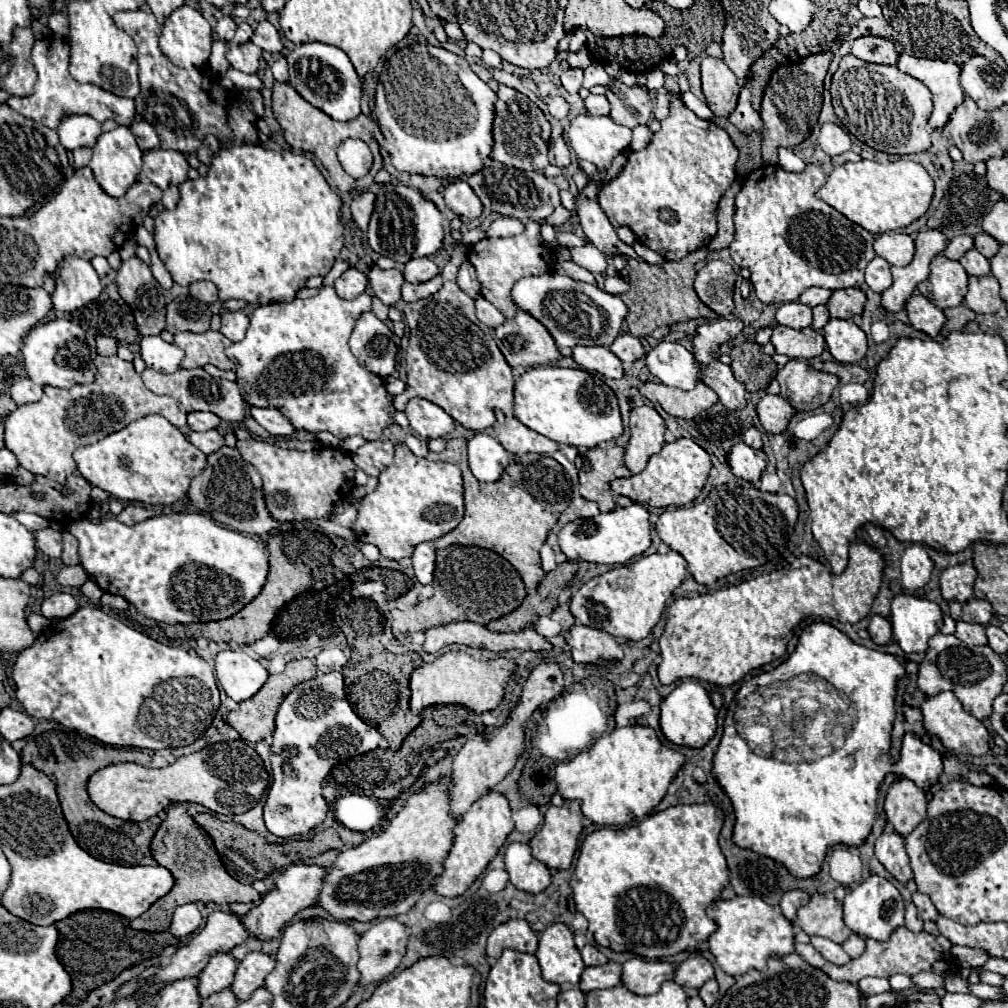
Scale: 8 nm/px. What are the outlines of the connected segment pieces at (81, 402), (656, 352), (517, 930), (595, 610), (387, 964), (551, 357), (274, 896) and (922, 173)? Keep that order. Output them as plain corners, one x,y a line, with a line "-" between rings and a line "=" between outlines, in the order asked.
97,356
95,364
99,374
93,384
77,384
69,390
45,386
45,394
39,402
19,406
9,414
5,422
5,446
31,474
41,474
65,484
77,470
73,452
79,446
93,444
149,414
165,416
177,428
187,426
185,414
177,408
177,402
171,396
157,396
147,390
133,362
125,362
119,356
=
659,342
657,348
647,352
647,366
667,386
693,390
701,380
701,364
681,344
=
509,920
501,926
497,926
489,938
487,938
487,956
499,958
505,948
535,954
537,950
537,934
531,930
531,926
525,920
=
679,552
635,558
583,584
571,598
571,614
583,626
591,626
611,636
623,636
635,642
643,640
661,620
667,600
673,596
675,588
681,586
685,574
687,562
=
383,918
361,934
357,946
357,970
361,972
359,986
381,982
399,966
405,954
407,928
395,918
=
519,312
513,320
505,320
501,326
493,330
493,338
511,368
517,368
517,366
533,368
533,366
551,364
551,362
561,360
561,354
557,350
553,336
549,336
549,330
537,318
529,316
529,312
=
293,864
289,866
275,882
275,888
265,894
263,902
255,908
251,908
247,914
241,916
241,924
245,926
245,930
263,940
263,942
269,942
269,940
275,940
281,936
281,928
291,922
291,918
301,912
303,908
311,906
319,892
321,892
321,884
323,884
323,878
325,878
325,868
321,866
305,866
305,864
=
861,160
835,166
827,178
827,184
817,192
817,198
833,206
851,222
877,234
907,228
927,212
927,208
931,206
931,196
931,176
921,164
915,164
911,160
897,160
889,164

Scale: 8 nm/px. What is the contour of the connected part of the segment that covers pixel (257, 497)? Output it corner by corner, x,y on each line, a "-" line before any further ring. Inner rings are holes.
223,446
217,452
209,454
207,468
193,478
187,496
201,512
209,514
215,522
223,522
225,526
243,534
263,536
283,526
279,520
269,516
269,510
265,508
263,484
259,472
249,462
245,462
235,448
-
213,464
217,464
217,472

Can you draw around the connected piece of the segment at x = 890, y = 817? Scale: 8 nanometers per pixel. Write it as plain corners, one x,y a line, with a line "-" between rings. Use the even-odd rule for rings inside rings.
897,780
891,784
885,796
885,814
887,822
895,828
897,834
907,836
915,826
921,824
927,816
927,798
921,788
911,780

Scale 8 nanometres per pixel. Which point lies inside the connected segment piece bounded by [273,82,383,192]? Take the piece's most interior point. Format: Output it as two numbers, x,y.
306,128

